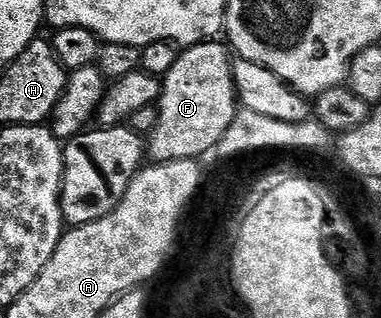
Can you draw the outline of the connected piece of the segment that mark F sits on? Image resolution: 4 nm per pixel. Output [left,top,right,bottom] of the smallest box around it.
[148,42,240,162]

